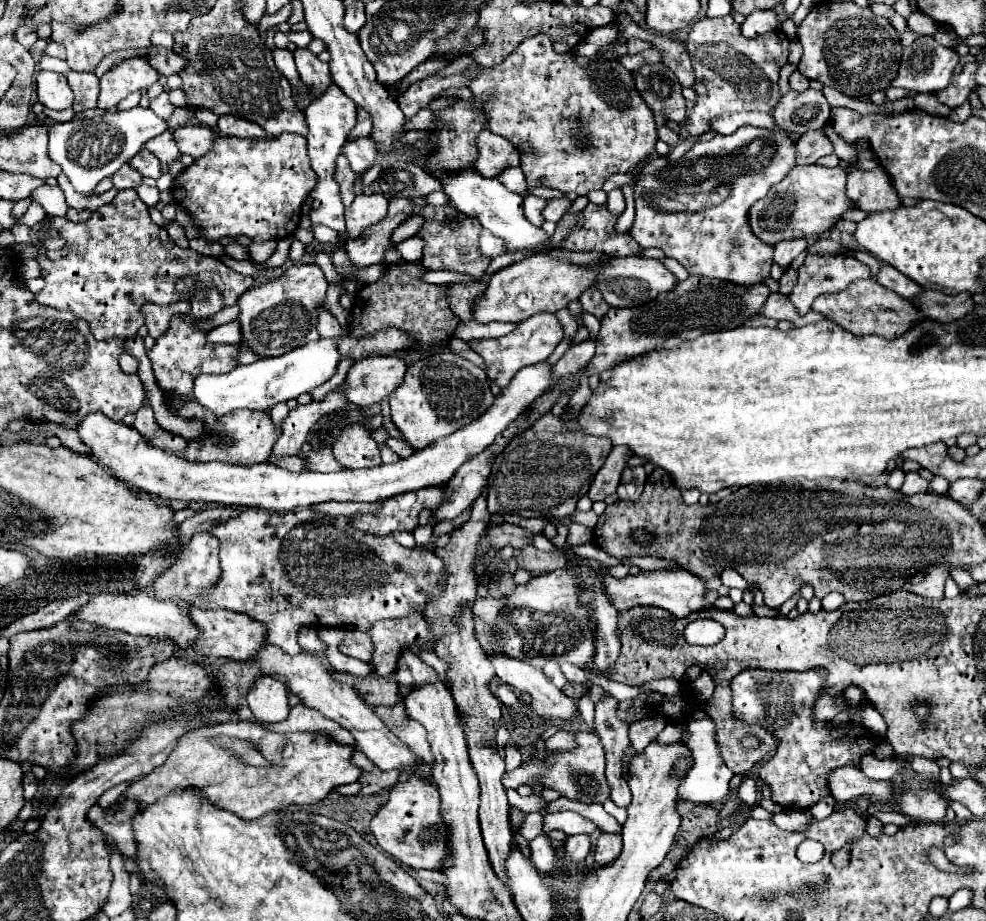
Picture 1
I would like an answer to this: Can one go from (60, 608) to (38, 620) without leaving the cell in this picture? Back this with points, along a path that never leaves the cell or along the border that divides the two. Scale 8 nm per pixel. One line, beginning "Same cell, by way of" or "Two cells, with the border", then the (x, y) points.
Same cell, by way of (53, 617)

